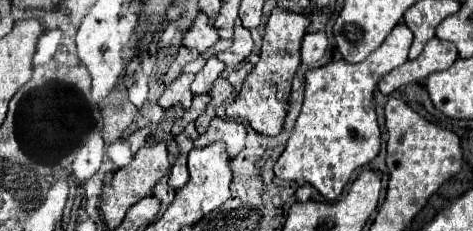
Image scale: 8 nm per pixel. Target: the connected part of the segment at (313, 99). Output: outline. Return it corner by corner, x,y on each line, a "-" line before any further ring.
398,23
386,41
370,53
366,61
358,65
332,61
324,67
310,69
306,73
306,91
300,117
284,153
274,165
274,173
286,181
314,185
330,201
338,199
352,171
370,163
380,151
382,137
376,121
374,89
386,73
408,61
410,45
412,31
404,23

